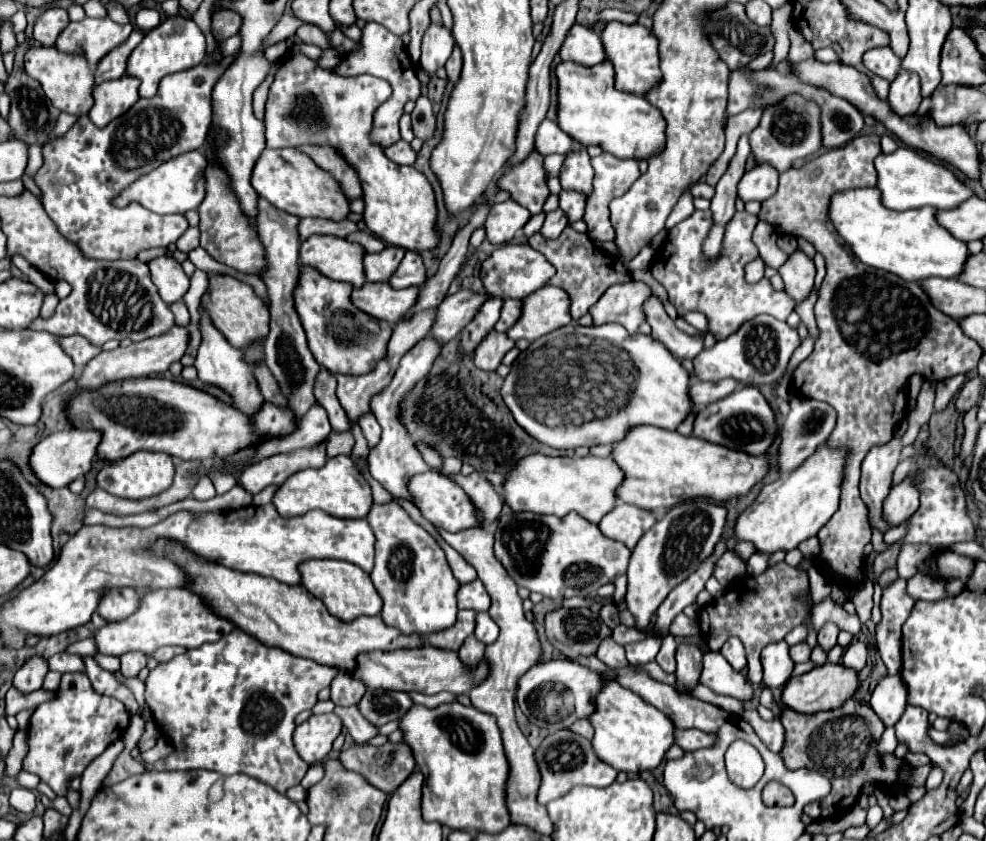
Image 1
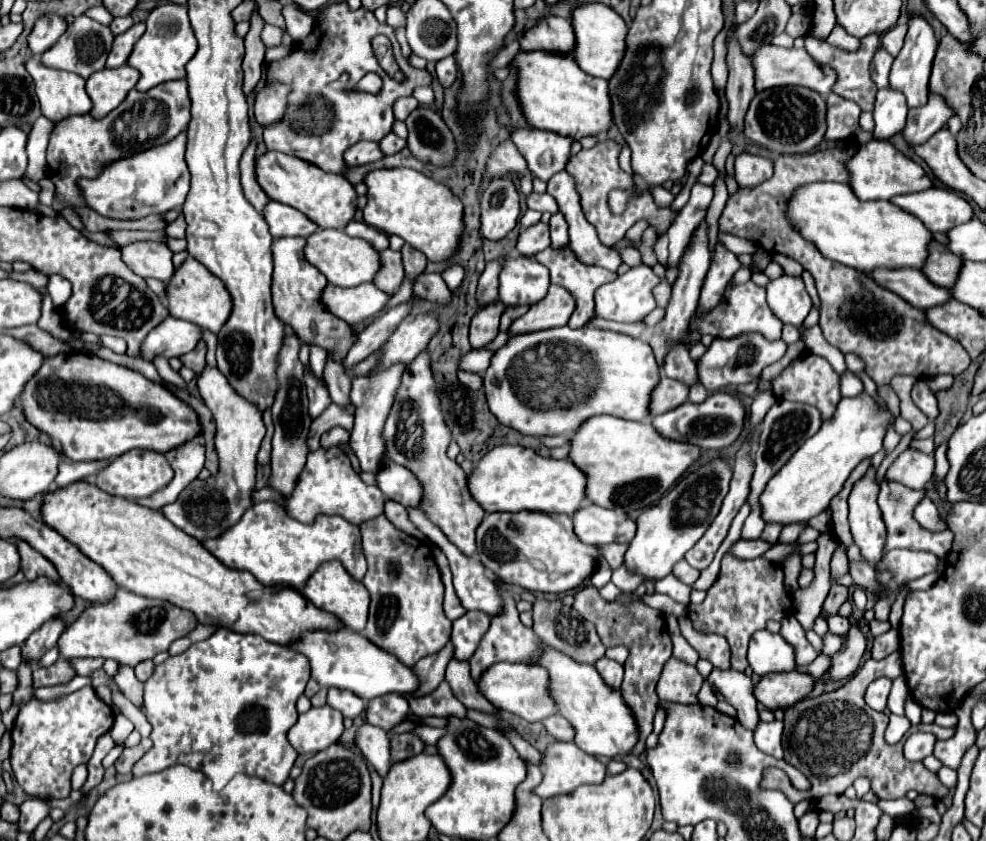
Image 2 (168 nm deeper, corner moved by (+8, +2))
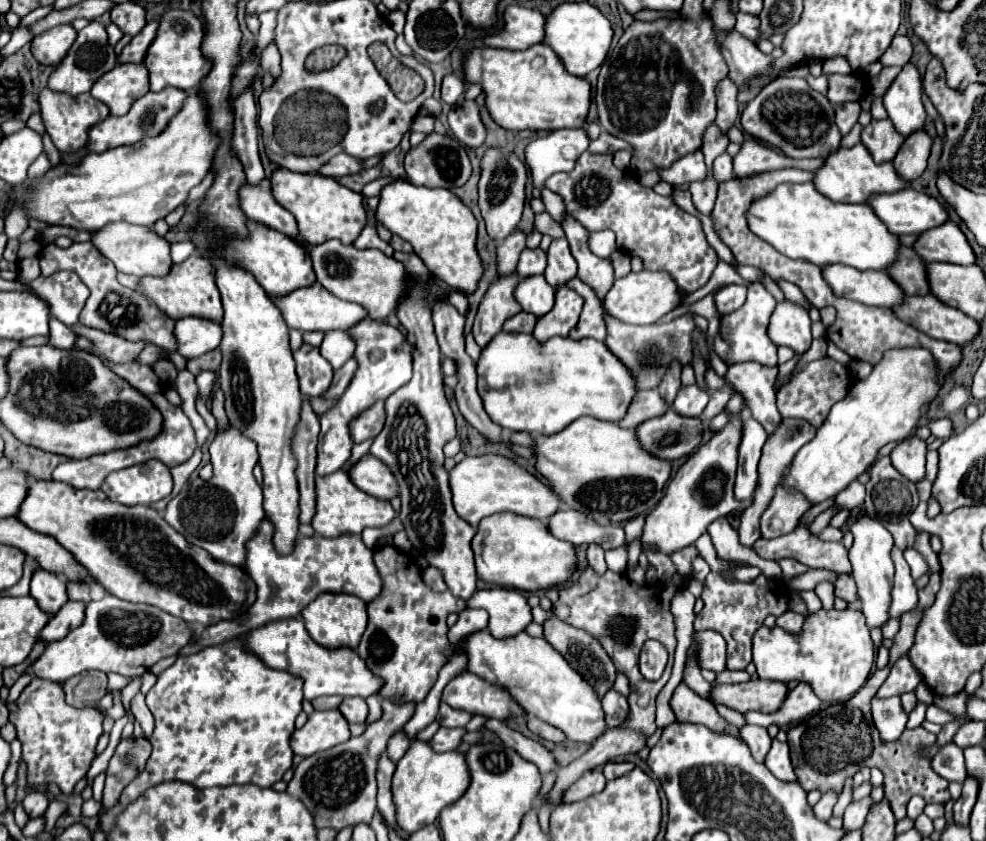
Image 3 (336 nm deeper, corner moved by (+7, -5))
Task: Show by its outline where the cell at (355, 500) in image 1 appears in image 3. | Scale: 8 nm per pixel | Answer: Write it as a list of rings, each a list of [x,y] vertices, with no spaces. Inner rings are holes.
[[[346,470],[328,476],[316,476],[316,494],[318,494],[316,498],[318,506],[316,506],[316,516],[312,520],[312,528],[324,538],[360,534],[364,528],[382,528],[388,526],[396,516],[396,510],[388,500],[380,500],[376,496],[358,490],[348,478]]]

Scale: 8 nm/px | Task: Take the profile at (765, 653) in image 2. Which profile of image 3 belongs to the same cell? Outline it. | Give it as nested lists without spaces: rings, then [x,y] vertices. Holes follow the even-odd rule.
[[[850,606],[844,610],[820,608],[808,616],[808,624],[798,634],[784,632],[778,626],[762,626],[754,634],[752,650],[758,678],[780,680],[784,684],[790,680],[808,682],[822,702],[850,700],[864,686],[874,664],[874,644],[870,630],[862,612]]]

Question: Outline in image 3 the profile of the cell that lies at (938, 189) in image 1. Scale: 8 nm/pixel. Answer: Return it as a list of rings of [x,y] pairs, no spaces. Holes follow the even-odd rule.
[[[858,142],[852,148],[838,148],[830,152],[824,164],[818,170],[814,170],[812,184],[822,196],[828,196],[834,202],[864,202],[872,194],[898,192],[906,186],[906,182],[896,176],[892,162],[876,164],[862,142]]]

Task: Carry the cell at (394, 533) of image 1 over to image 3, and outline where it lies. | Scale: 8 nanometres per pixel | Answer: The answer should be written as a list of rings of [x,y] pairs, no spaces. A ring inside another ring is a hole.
[[[376,546],[374,562],[384,590],[380,598],[368,604],[368,626],[358,646],[358,656],[376,678],[384,680],[384,688],[378,692],[382,700],[390,700],[392,704],[418,704],[428,696],[446,660],[450,646],[446,638],[446,616],[450,612],[462,612],[466,602],[456,600],[448,590],[442,594],[428,590],[414,562],[394,546]]]

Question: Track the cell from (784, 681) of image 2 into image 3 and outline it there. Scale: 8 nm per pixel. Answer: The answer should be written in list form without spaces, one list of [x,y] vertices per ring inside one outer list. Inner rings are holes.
[[[752,678],[744,684],[714,684],[710,690],[710,700],[740,714],[746,714],[750,710],[768,714],[780,708],[786,694],[786,684]]]

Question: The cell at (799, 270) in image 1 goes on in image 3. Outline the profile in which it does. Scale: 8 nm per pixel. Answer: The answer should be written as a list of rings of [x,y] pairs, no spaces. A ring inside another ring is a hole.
[[[784,300],[782,304],[776,306],[770,318],[768,336],[776,346],[788,346],[798,356],[802,356],[812,342],[808,312],[802,306]]]

